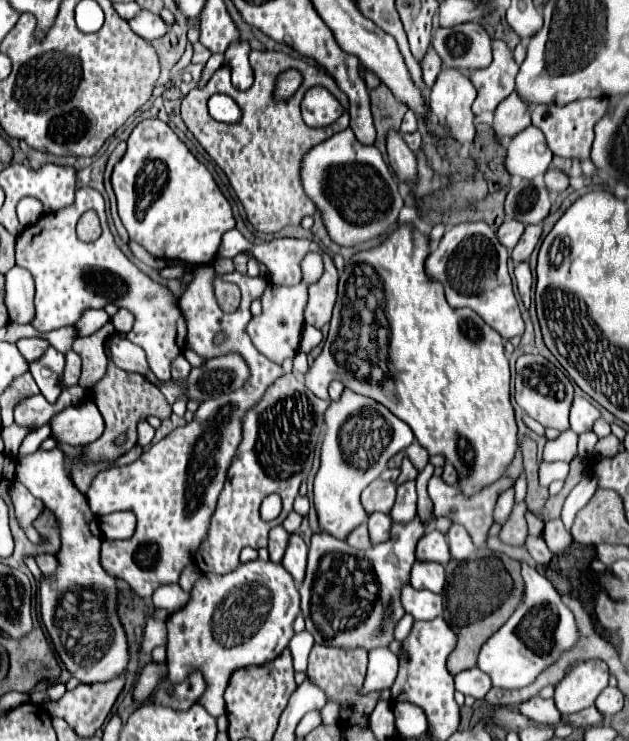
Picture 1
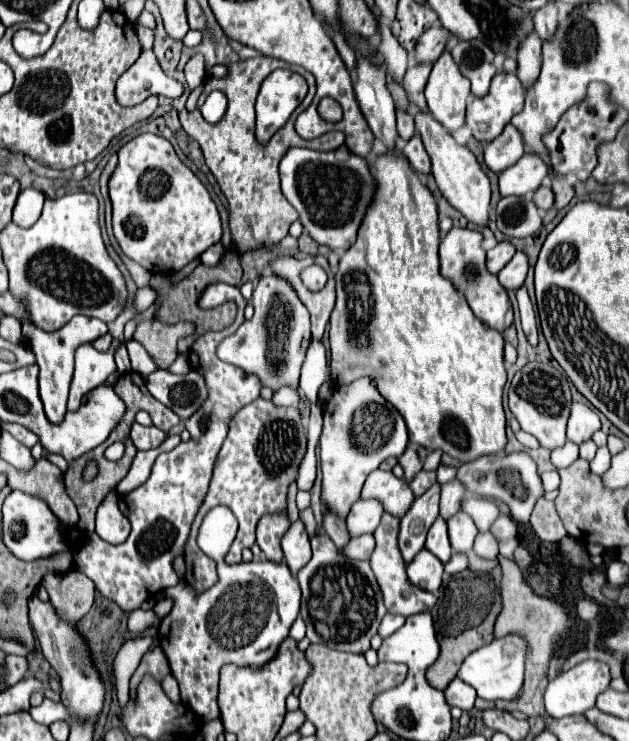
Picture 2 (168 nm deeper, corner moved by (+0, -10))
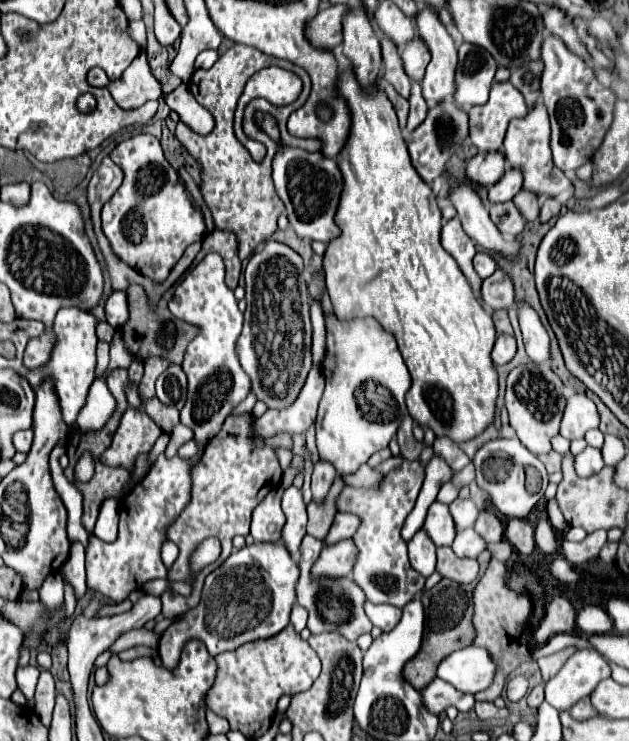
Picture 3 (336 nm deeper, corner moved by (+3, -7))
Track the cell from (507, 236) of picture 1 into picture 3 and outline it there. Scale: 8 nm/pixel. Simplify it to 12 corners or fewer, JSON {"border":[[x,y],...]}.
{"border":[[490,253],[474,257],[474,269],[482,279],[496,271],[496,259]]}

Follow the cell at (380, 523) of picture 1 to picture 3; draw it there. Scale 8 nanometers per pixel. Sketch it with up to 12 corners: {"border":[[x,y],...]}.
{"border":[[354,541],[326,545],[314,577],[346,577],[358,551]]}

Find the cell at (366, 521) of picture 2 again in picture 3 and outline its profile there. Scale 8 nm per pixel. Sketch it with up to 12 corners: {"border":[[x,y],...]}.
{"border":[[336,513],[324,545],[350,539],[358,531],[358,515]]}

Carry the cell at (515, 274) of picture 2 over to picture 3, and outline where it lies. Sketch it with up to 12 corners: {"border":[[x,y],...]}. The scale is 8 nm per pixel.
{"border":[[504,269],[482,283],[486,309],[508,309],[514,303],[514,283]]}

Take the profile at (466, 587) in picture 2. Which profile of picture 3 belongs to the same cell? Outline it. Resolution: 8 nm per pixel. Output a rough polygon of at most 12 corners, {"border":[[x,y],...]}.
{"border":[[442,579],[424,595],[426,631],[404,677],[420,691],[442,659],[474,641],[472,592]]}

